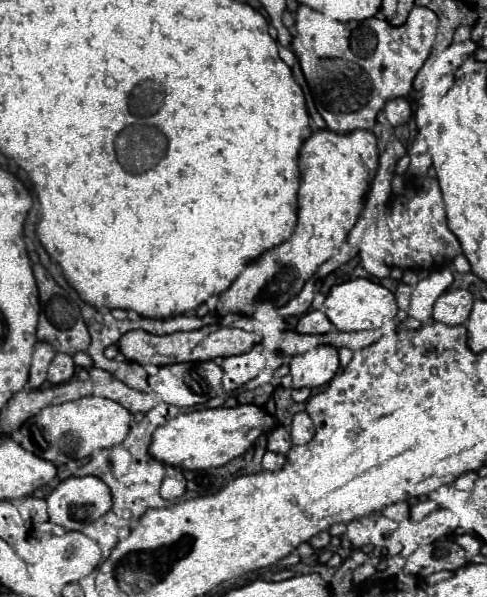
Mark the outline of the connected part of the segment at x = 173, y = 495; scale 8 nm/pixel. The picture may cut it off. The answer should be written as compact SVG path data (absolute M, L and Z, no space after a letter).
M173 473L173 475L167 475L161 483L161 497L163 499L177 499L185 493L185 477L181 473Z

